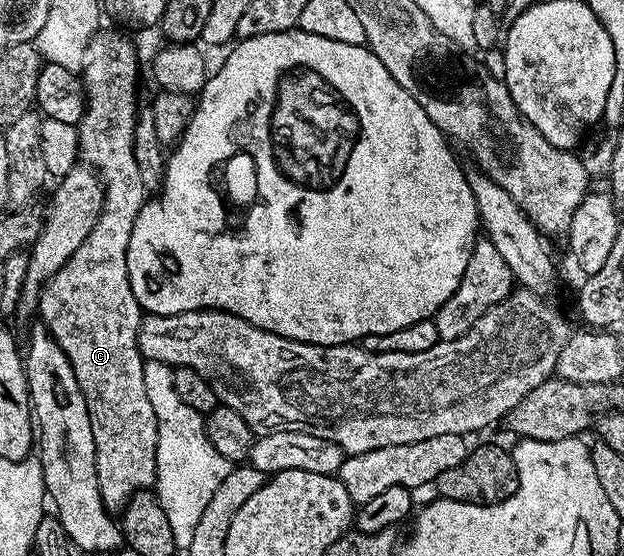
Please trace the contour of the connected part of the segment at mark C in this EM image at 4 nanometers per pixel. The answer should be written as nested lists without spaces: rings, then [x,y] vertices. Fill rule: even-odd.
[[[96,33],[87,48],[81,76],[87,106],[77,126],[79,157],[95,170],[103,182],[103,209],[85,243],[73,251],[71,258],[39,290],[37,313],[40,318],[43,316],[47,324],[44,325],[46,332],[59,344],[61,351],[65,351],[67,362],[73,367],[73,375],[77,376],[81,395],[85,396],[95,444],[97,487],[101,491],[103,506],[108,511],[122,511],[135,493],[142,493],[154,486],[157,467],[157,415],[153,415],[153,403],[149,403],[149,395],[145,395],[145,353],[139,350],[139,324],[142,321],[144,324],[145,313],[139,308],[127,274],[129,239],[133,235],[137,215],[147,199],[147,190],[133,155],[135,119],[141,112],[139,53],[134,43],[119,33]]]

